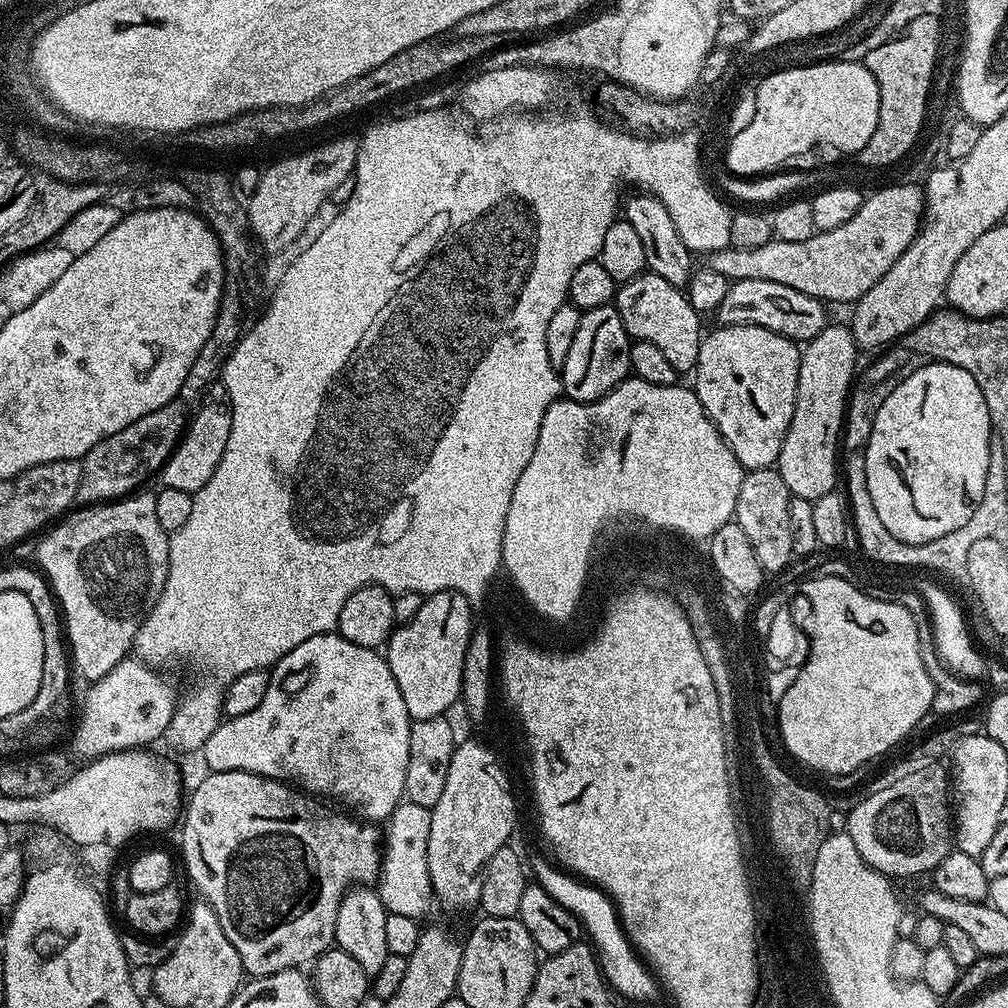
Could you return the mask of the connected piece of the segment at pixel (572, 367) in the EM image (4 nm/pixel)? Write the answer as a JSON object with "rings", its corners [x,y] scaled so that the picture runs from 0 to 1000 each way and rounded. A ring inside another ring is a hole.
{"rings":[[[602,302],[579,310],[569,331],[569,339],[565,342],[565,351],[562,351],[560,364],[555,366],[559,392],[575,401],[597,396],[602,389],[624,376],[627,369],[627,343],[628,338],[617,323],[617,315],[610,304]]]}

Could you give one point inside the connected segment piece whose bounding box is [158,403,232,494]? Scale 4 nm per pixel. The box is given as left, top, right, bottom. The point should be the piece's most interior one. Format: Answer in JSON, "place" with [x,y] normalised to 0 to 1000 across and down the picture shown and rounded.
{"place":[190,459]}

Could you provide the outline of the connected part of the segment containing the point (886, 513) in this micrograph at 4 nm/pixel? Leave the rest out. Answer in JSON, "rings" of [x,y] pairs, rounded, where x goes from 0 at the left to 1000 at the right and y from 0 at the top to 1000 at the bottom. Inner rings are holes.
{"rings":[[[932,359],[915,361],[917,362],[914,365],[909,365],[906,369],[902,368],[897,376],[881,386],[881,392],[877,394],[875,403],[871,403],[871,411],[865,416],[861,440],[855,445],[859,466],[859,486],[863,486],[863,498],[867,498],[867,506],[871,506],[871,514],[875,514],[875,522],[879,522],[879,526],[883,526],[883,530],[887,530],[888,534],[905,540],[924,538],[962,518],[966,506],[978,496],[978,466],[982,462],[982,438],[986,433],[982,407],[978,405],[978,395],[974,395],[974,387],[970,379],[966,379],[966,371],[962,371],[962,367],[954,367],[954,363]]]}

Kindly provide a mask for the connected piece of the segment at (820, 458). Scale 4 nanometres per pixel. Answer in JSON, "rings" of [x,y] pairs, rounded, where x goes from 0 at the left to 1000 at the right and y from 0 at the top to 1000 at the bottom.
{"rings":[[[822,320],[807,337],[797,342],[792,363],[792,387],[788,415],[778,432],[772,466],[782,487],[808,497],[826,487],[829,481],[829,440],[834,439],[839,398],[846,384],[851,342],[844,324]]]}

